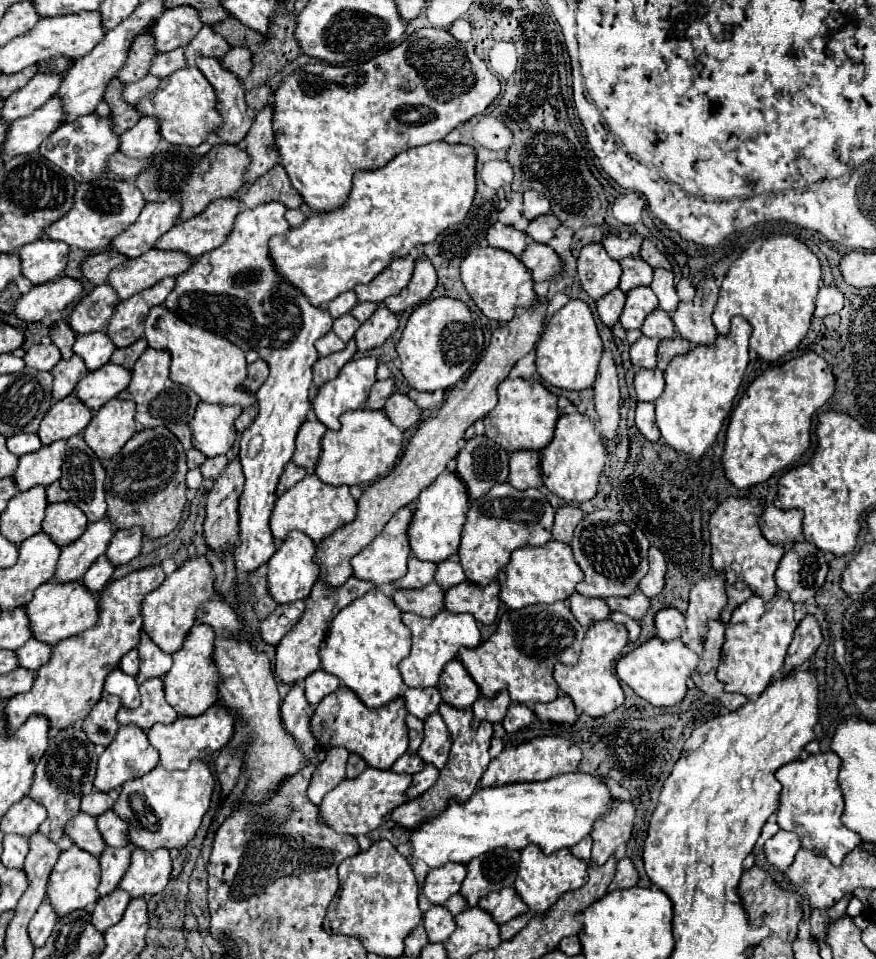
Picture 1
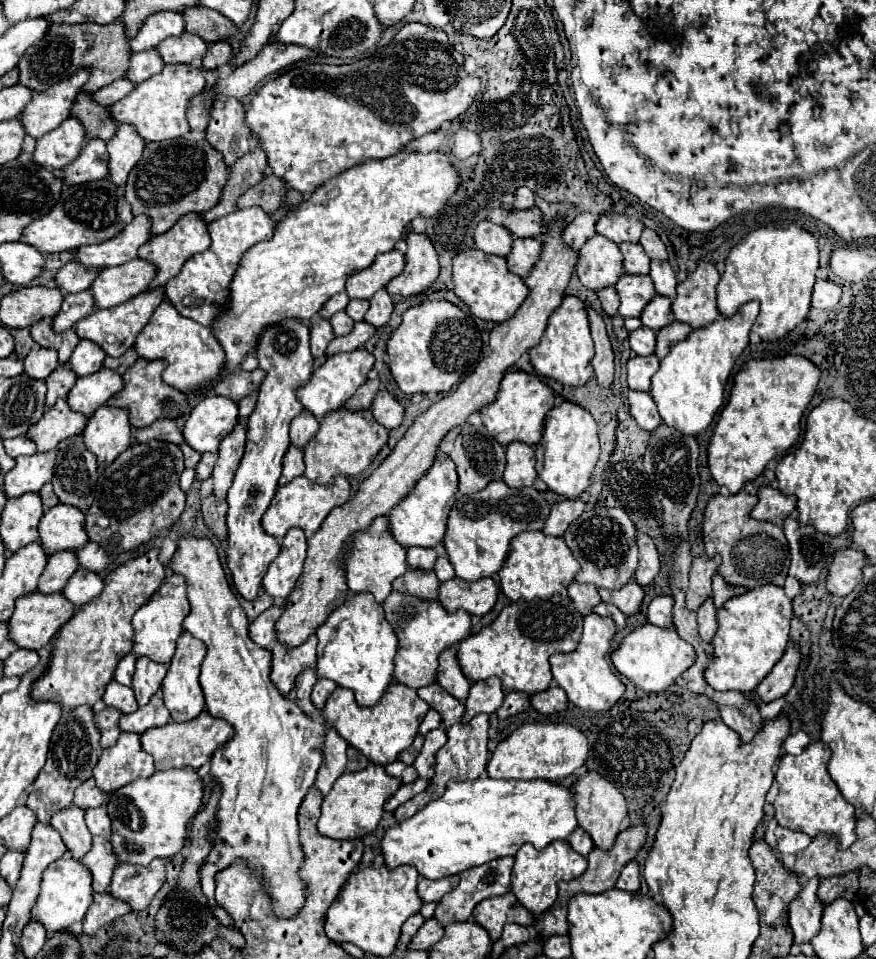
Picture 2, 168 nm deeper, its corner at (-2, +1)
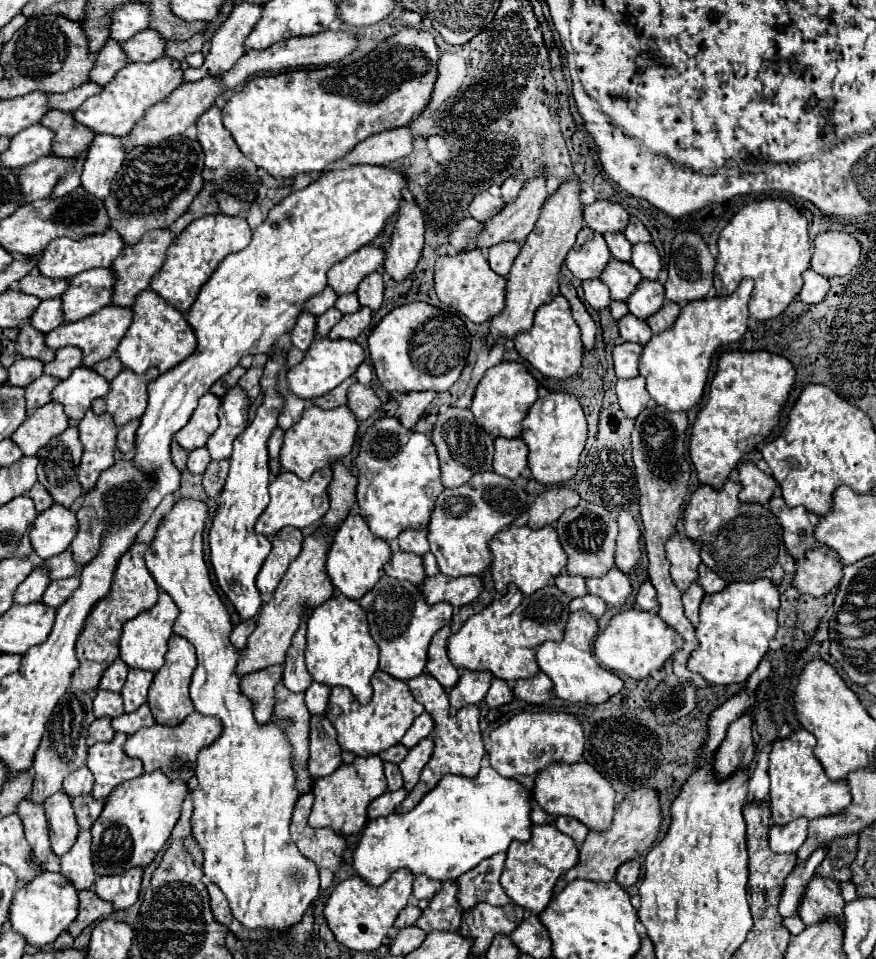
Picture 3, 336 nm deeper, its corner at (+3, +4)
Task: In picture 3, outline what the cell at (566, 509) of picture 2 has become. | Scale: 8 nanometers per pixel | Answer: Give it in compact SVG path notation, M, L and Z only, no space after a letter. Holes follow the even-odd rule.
M554 487L546 493L542 493L528 509L528 527L532 529L542 529L546 525L554 525L558 517L570 509L576 507L580 501L580 495L572 489L566 487Z

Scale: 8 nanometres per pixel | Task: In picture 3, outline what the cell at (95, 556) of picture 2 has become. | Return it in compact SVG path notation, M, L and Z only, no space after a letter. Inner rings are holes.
M66 549L64 553L50 557L48 561L44 561L42 565L46 565L50 569L50 577L52 579L64 579L64 577L72 577L78 575L82 571L82 565L78 565L74 561L74 555L70 549Z

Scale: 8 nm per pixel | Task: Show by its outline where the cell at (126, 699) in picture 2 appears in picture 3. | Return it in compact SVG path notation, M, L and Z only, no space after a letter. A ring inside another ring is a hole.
M98 689L96 697L94 697L94 715L96 717L120 717L124 713L124 705L122 705L122 695L114 693L114 691L106 691L106 689Z

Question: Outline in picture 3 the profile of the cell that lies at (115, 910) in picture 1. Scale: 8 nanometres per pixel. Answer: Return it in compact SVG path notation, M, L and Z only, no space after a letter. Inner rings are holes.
M80 891L80 909L78 909L78 917L76 921L68 927L70 935L80 935L80 931L88 925L92 925L98 919L104 919L108 915L114 913L114 905L110 901L104 901L100 897L96 897L94 891Z

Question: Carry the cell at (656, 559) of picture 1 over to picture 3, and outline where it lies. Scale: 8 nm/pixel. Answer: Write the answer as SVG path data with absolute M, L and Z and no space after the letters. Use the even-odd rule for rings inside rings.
M620 513L618 515L618 539L616 539L616 567L622 573L630 573L636 569L640 557L642 557L642 545L640 545L640 527L630 517L630 513Z

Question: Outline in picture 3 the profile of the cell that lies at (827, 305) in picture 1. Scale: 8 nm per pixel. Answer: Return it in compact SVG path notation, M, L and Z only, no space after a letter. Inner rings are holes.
M812 269L804 271L804 287L802 287L800 295L798 295L800 301L820 303L828 291L830 291L830 281L826 277L814 273Z

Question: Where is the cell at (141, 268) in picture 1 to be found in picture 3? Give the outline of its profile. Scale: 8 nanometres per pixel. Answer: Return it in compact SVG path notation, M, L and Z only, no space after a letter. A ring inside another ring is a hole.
M88 269L88 273L80 273L80 275L72 277L68 291L62 295L66 323L76 321L76 319L84 319L84 317L96 313L98 309L106 307L112 301L114 285L116 285L116 273L112 269Z

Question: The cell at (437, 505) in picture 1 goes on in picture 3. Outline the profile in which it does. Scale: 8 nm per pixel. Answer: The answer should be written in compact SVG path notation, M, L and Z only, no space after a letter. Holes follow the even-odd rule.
M392 417L380 419L366 431L360 441L356 501L360 515L376 537L392 541L404 529L428 527L436 497L442 489L442 469L430 437L402 427Z

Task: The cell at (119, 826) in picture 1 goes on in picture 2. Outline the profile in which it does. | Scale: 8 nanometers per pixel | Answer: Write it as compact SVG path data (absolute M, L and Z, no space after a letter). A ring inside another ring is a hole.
M105 804L99 808L85 808L85 824L93 836L111 838L111 820L107 816Z

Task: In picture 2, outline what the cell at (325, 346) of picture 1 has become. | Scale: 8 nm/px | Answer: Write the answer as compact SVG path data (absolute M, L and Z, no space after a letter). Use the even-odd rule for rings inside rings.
M323 318L317 324L311 324L309 338L311 338L311 354L315 358L323 358L327 344L333 340L333 330L331 330L329 320Z

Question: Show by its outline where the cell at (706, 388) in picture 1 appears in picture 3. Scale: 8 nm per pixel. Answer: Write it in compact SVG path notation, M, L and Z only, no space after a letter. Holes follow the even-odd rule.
M744 279L736 293L728 297L710 297L704 301L688 303L682 307L676 325L660 335L654 335L640 359L640 375L646 379L646 389L652 399L668 411L688 411L700 403L712 357L724 343L740 339L746 331L749 318L748 301L752 293L752 281Z

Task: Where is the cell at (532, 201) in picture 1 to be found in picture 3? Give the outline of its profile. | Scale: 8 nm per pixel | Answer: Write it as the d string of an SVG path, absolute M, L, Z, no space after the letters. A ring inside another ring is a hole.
M506 179L506 181L502 183L502 199L504 199L506 203L516 201L520 189L522 189L522 181L520 181L520 179Z

